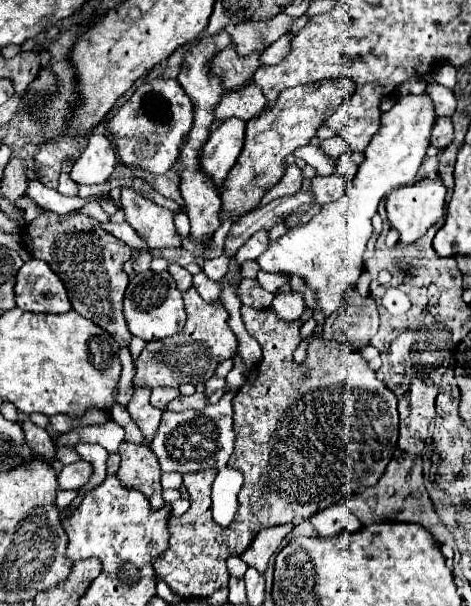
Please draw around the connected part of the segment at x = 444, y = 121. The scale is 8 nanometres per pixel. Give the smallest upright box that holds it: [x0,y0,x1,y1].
[430,117,452,149]

